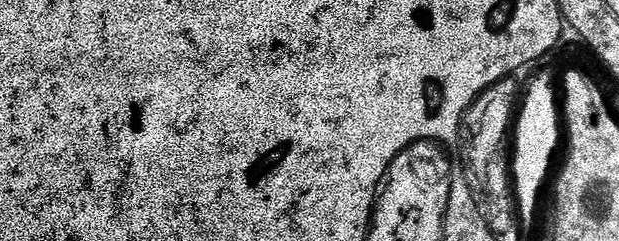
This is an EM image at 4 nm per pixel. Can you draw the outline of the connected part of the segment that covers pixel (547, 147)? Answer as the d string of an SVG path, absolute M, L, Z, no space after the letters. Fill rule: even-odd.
M541 71L531 82L527 92L524 91L513 124L515 136L515 152L511 156L511 180L517 203L519 224L529 224L531 207L535 190L545 172L545 164L555 159L556 148L561 137L561 108L559 96L555 94L553 76L547 71ZM521 164L521 166L518 166ZM539 164L539 166L535 166Z

